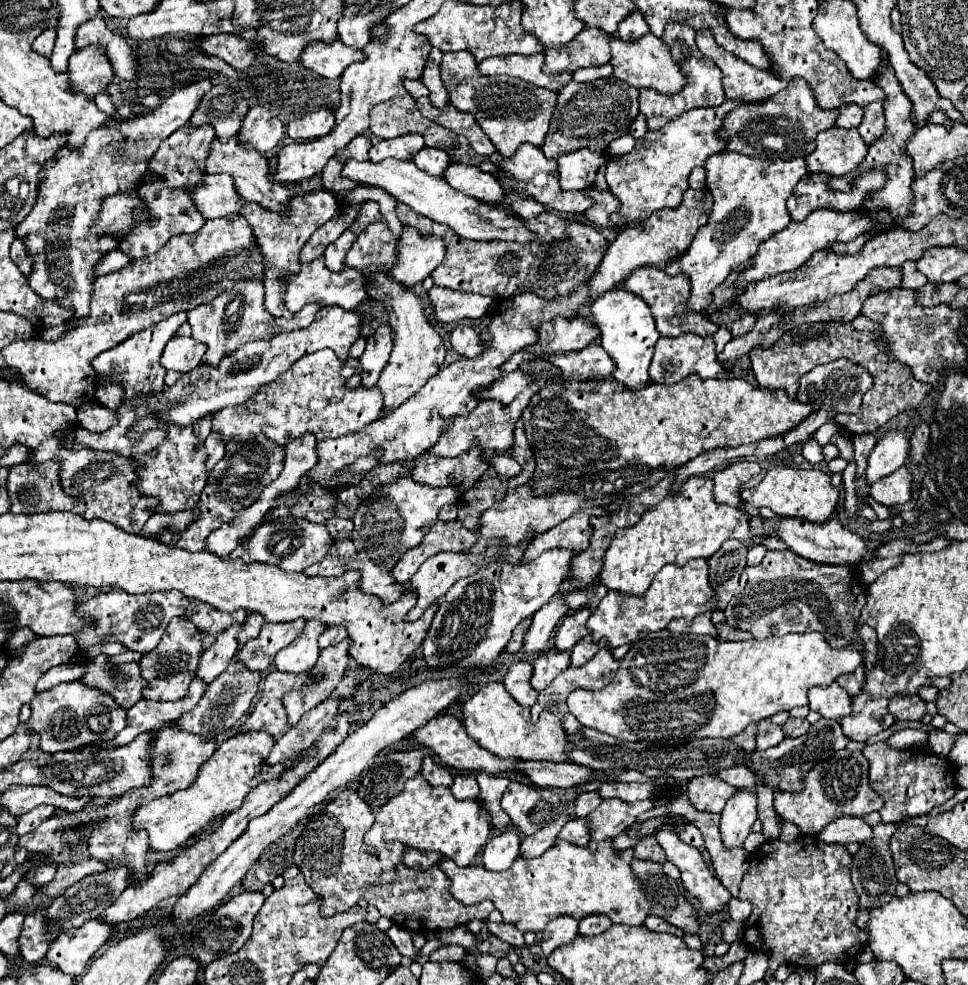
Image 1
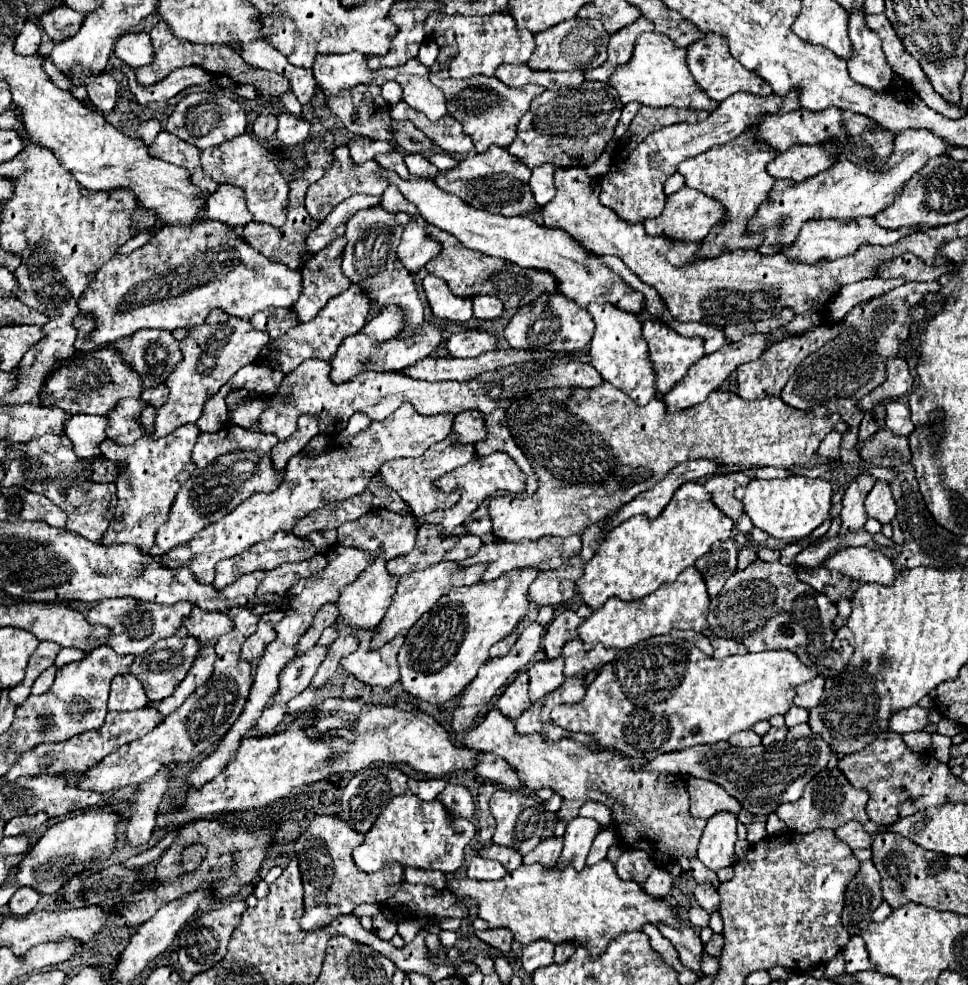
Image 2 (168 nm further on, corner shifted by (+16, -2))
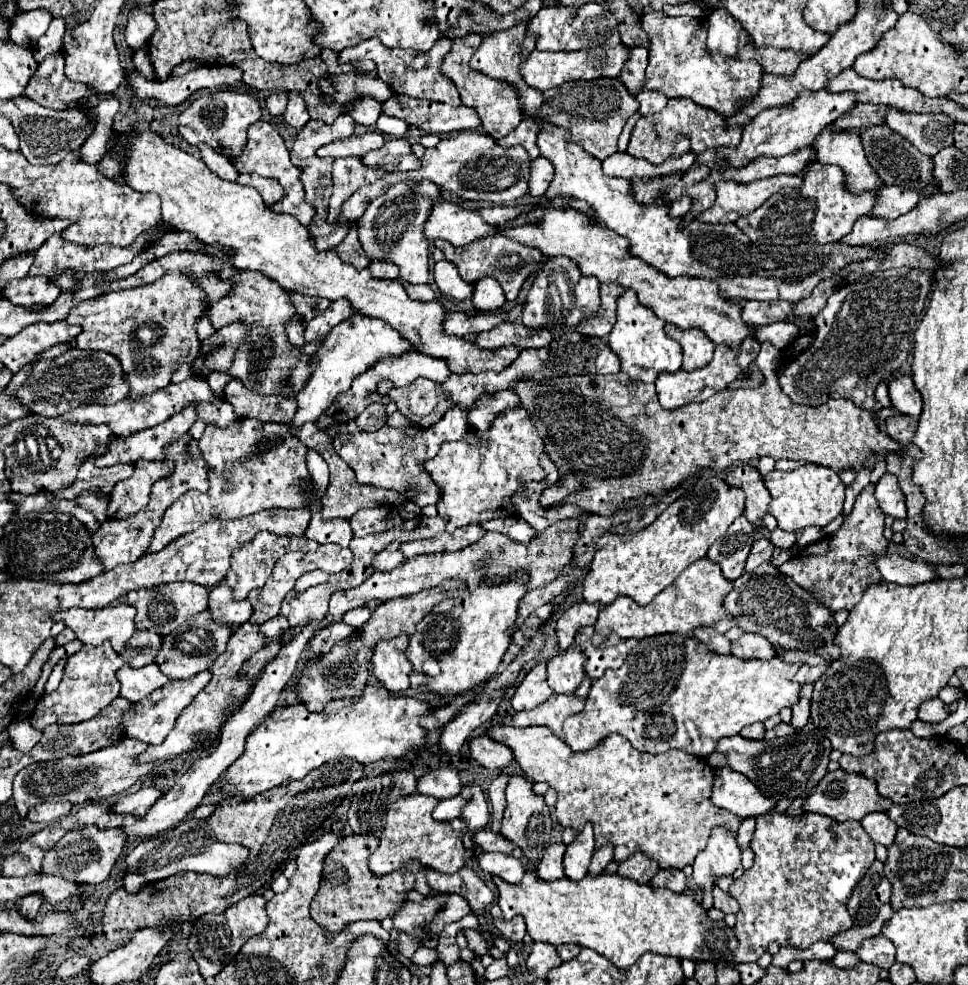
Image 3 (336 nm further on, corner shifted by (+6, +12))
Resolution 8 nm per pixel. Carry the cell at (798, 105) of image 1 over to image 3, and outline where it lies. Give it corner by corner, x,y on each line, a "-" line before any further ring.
826,126
812,142
816,148
816,158
822,164
838,164
846,172
846,186
852,192
862,192
880,186
880,178
874,174
872,166
866,162
860,136
852,130
832,130

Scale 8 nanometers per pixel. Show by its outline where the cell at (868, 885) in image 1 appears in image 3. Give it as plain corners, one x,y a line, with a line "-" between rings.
876,860
848,900
848,912
856,926
866,926
876,920
880,906
890,900
890,882
886,876
882,876
882,868
884,864

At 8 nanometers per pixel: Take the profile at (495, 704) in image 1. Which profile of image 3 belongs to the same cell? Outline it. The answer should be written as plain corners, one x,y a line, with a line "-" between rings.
494,720
486,734
506,744
518,762
518,766
524,770
524,774
534,782
548,782
558,792
556,802
556,818
566,828
580,828
586,822
594,824
594,836
596,836
596,848
604,846
606,842
614,844
614,860
622,862
632,852
640,850
646,852
646,856
658,860
660,868
684,868
686,864
692,864
696,854
706,848
706,840
710,838
710,830
714,826
730,826
738,832
740,818
714,806
710,802
710,786
714,780
714,770
708,766
704,758
694,758
682,750
666,750
662,754
648,754
638,752
626,738
618,734
608,734
602,742
598,742
596,748
586,752
574,752
570,746
566,746
564,740
556,738
548,726
530,726
530,728
516,728
506,724
504,720

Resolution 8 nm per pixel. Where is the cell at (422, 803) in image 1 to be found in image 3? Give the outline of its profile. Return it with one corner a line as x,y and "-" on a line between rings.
410,794
398,798
386,816
386,826
380,836
380,846
370,854
370,870
378,876
398,870
410,858
420,860
420,864
430,866
440,872
456,872
460,870
466,860
470,858
470,850
462,842
462,834
466,832
466,822
462,818
454,818
450,822
438,822
432,818
432,810
436,808
438,800
434,796
424,794

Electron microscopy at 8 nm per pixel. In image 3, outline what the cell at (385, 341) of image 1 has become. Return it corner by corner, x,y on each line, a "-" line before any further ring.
424,284
424,286
406,286
406,292
408,292
408,296
412,298
412,300
422,300
422,302
430,302
430,300
434,300
434,292
432,292
432,288
428,286
428,284

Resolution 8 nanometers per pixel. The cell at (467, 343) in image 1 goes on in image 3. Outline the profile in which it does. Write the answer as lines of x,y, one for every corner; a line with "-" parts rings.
502,322
488,332
480,332
474,336
474,344
484,350
498,350
504,346
518,348
542,348
552,340
550,332
544,328
526,328
516,322

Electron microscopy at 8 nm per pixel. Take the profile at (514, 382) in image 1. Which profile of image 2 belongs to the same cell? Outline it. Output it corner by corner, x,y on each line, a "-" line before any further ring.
306,360
300,364
294,372
286,374
282,386
276,394
272,394
270,408
260,416
262,432
274,434
280,440
292,436
296,432
296,422
300,414
312,414
320,416
320,432
326,432
326,436
332,436
336,432
342,432
350,420
352,414
364,412
372,420
384,420
388,418
400,404
410,402
422,416
434,416
434,414
452,414
464,410
478,410
482,414
490,414
496,408
508,408
512,400
526,396
538,390
548,388
596,388
604,380
592,368
590,364
584,364
580,360
548,360
546,364
536,362
522,362
512,364
494,372
486,372
476,380
468,382
424,382
414,380
402,374
384,374
384,372
362,372
354,380
346,384
332,384
330,380
330,364
326,360

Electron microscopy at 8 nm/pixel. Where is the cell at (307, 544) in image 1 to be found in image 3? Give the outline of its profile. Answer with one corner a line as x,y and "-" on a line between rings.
258,532
250,542
246,542
244,546
240,546
234,554
232,554
232,566
224,578
224,582
232,588
232,594
234,594
234,600
244,600
248,596
250,590
254,588
260,588
270,572
272,572
272,566
274,562
284,556
286,552
290,550
300,550
300,552
314,552
318,548
318,542
314,540
308,540
306,536
276,536
276,534
270,534
270,532

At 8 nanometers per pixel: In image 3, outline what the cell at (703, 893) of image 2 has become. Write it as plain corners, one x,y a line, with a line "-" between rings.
718,886
712,888
712,896
714,896
714,908
726,912
726,914
736,914
738,912
738,902
724,890
720,890

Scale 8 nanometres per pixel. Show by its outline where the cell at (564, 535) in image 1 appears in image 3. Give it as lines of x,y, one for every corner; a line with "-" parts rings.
566,518
544,532
538,532
528,544
510,540
508,536
500,532
486,532
478,542
470,544
464,550
458,552
440,552
440,554
420,554
418,558
406,560
402,566
394,568
392,572
374,572
370,578
366,578
358,588
344,590
344,592
334,592
330,598
330,608
326,618
322,620
322,626
332,626
334,622
340,622
344,612
364,606
368,600
378,598
378,600
390,600
398,596
410,596
426,588
440,586
442,580
446,578
458,578
468,584
468,588
474,588
482,582
500,582
502,578
514,574
516,570
526,570
530,574
528,588
540,588
548,582
552,582
558,572
572,560
574,546
580,538
578,532
578,520
576,518

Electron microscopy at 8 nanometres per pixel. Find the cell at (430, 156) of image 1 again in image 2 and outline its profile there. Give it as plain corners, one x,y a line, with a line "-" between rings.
392,150
392,152
380,154
380,156
376,156
376,162
378,162
382,168
388,168
390,172
396,172
400,178
410,178
408,168
406,168
406,164
404,164
404,154
402,154
400,150

